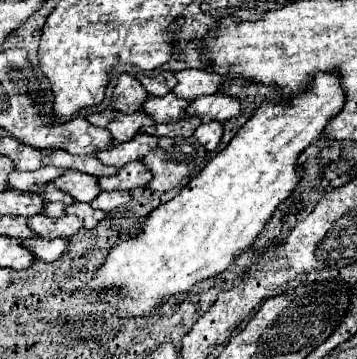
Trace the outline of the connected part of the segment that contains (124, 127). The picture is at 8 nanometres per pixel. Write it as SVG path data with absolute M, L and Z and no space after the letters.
M118 112L116 118L108 124L108 130L112 132L116 142L128 142L136 134L142 132L146 126L154 126L156 122L146 112L134 112L134 114L122 114Z

